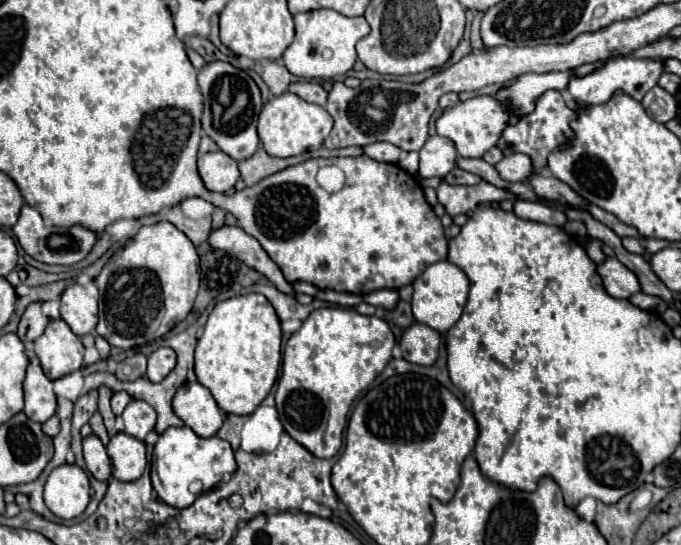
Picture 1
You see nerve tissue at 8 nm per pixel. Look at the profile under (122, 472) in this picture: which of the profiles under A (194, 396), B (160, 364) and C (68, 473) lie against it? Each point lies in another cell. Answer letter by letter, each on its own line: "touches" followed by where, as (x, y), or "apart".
A: apart
B: apart
C: apart

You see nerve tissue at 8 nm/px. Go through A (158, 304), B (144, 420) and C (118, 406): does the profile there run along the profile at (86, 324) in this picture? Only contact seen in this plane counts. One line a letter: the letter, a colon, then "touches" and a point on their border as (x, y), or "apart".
A: touches (97, 322)
B: apart
C: apart

